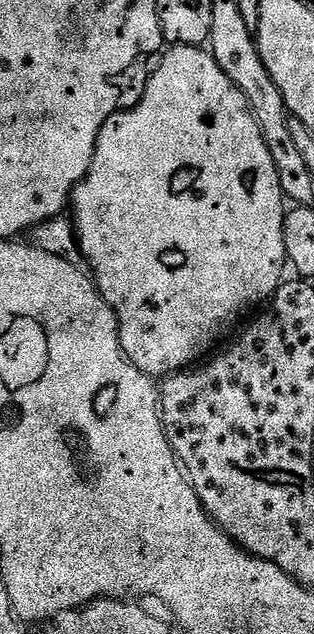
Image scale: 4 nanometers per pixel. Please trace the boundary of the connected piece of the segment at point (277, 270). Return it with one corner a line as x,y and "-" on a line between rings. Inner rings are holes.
178,45
164,50
159,66
152,71
142,91
143,96
136,107
131,107
128,111
116,111
109,117
109,121
105,121
105,125
101,125
89,173
75,187
69,207
72,212
75,210
75,235
79,238
79,248
87,259
87,267
95,280
95,288
101,293
101,297
105,297
119,322
123,351
129,361
146,375
166,377
177,375
198,364
212,350
210,347
222,337
223,330
242,311
249,310
254,303
266,304
280,283
284,282
283,267
285,271
288,266
283,232
285,196
277,177
277,165
273,165
269,145
265,145
265,137
261,137
261,129
253,117
249,101
241,93
241,89
237,89
237,85
229,81
229,77
225,77
225,69
217,65
210,50
202,46

